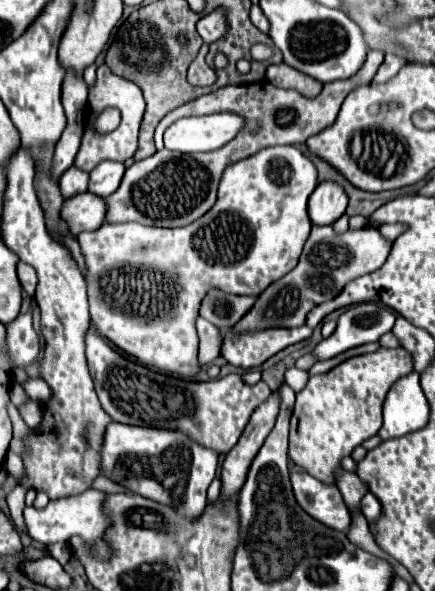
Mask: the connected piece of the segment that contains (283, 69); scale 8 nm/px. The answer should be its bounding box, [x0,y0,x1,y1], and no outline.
[267,62,323,96]

